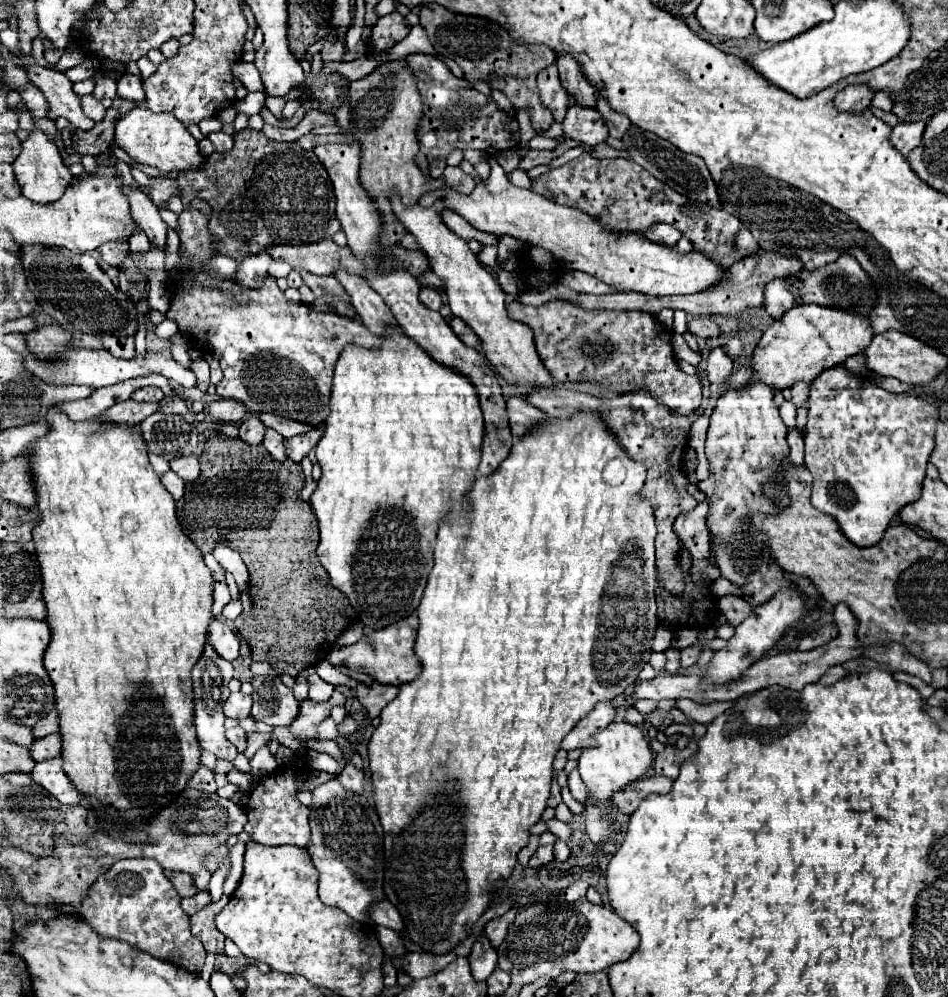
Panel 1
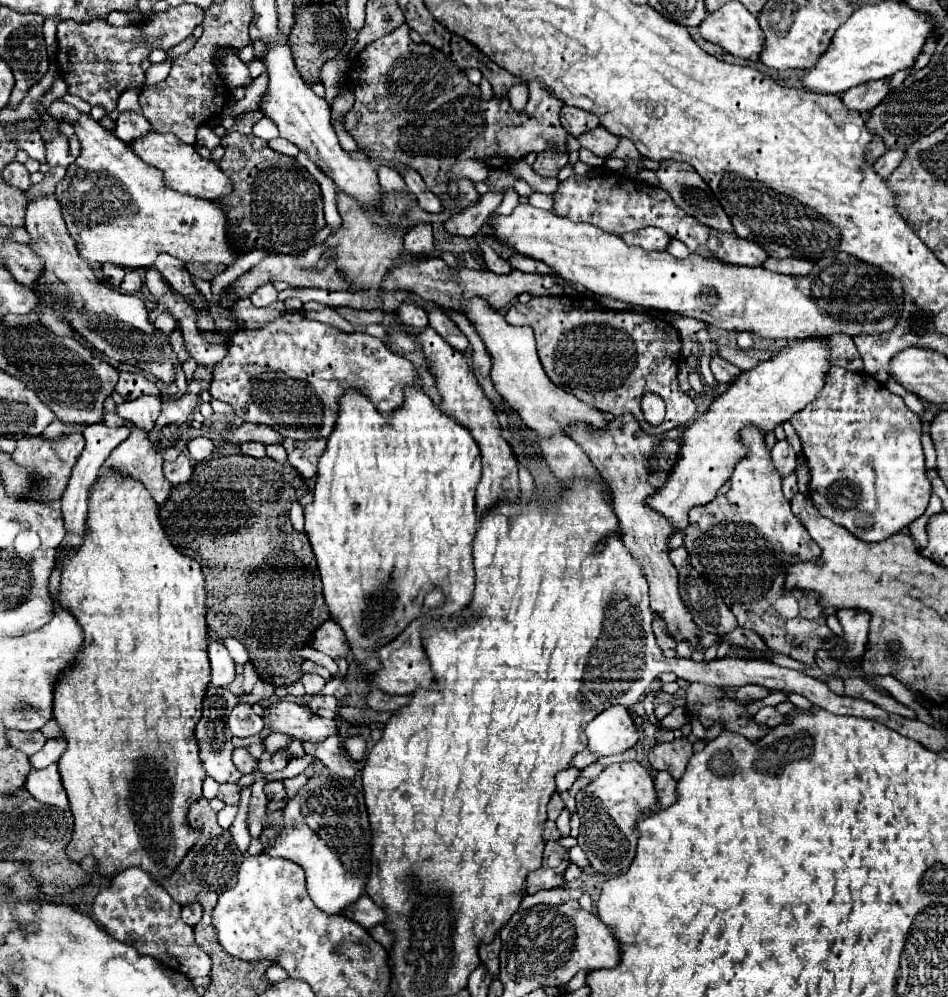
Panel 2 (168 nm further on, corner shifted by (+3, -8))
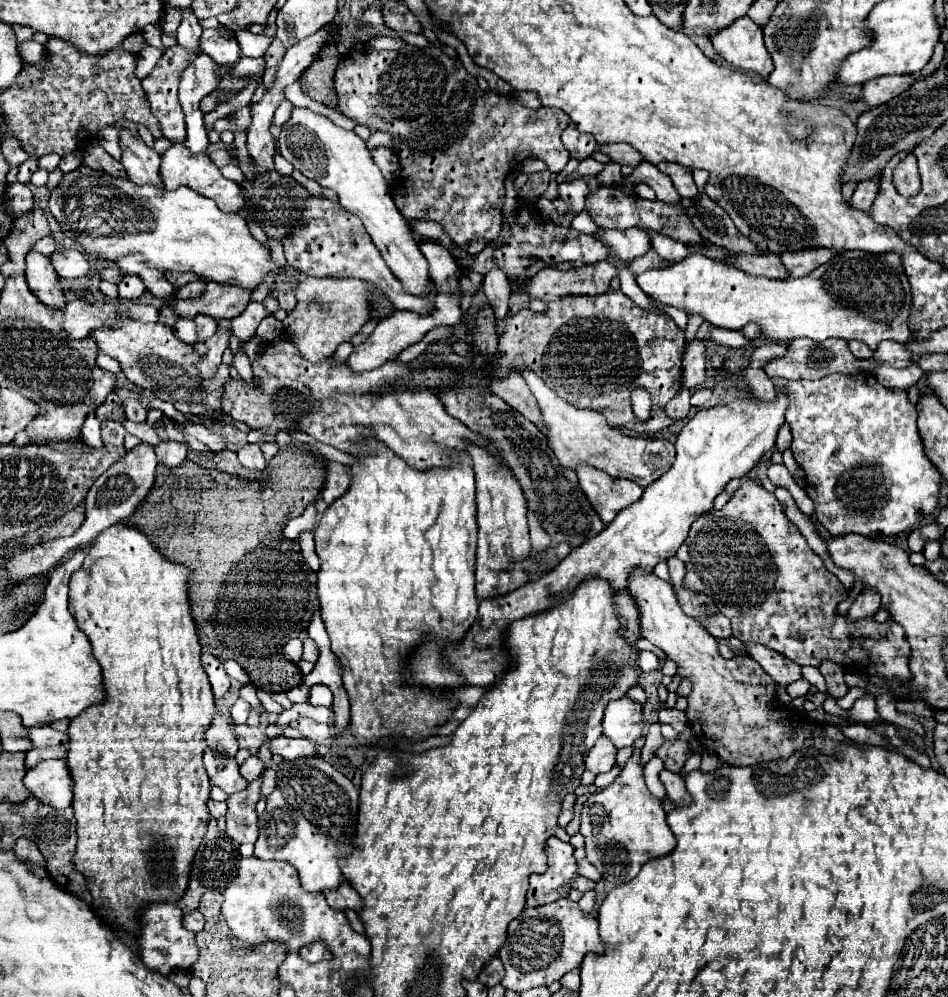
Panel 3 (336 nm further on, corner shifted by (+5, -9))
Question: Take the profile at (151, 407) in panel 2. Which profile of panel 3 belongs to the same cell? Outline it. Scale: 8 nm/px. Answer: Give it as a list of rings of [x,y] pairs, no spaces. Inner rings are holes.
[[[126,418],[126,420],[122,420],[122,426],[126,428],[128,434],[138,436],[142,442],[148,442],[148,444],[152,444],[152,446],[156,446],[156,444],[160,442],[156,430],[154,430],[146,420],[144,420],[144,422],[132,422],[132,420]]]

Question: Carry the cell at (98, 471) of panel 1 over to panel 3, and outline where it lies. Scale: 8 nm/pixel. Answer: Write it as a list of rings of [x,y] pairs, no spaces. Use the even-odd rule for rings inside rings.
[[[116,522],[114,526],[106,528],[96,536],[94,544],[88,550],[88,556],[82,564],[80,570],[76,570],[70,578],[70,614],[74,616],[76,624],[84,630],[84,634],[90,638],[90,644],[94,648],[94,656],[102,668],[102,686],[106,698],[98,704],[92,704],[88,710],[84,710],[80,716],[70,720],[68,728],[68,770],[74,782],[74,818],[78,824],[78,844],[76,852],[72,854],[72,864],[78,872],[84,874],[88,890],[94,898],[92,906],[98,912],[100,918],[104,918],[108,924],[116,922],[118,928],[126,930],[128,934],[134,934],[138,930],[138,910],[144,902],[176,902],[184,894],[188,886],[188,872],[192,858],[206,834],[208,826],[208,794],[210,794],[210,780],[204,772],[202,764],[202,754],[204,754],[204,732],[208,730],[208,724],[212,722],[212,716],[216,712],[214,706],[214,696],[212,688],[208,682],[208,676],[202,668],[200,656],[202,648],[198,642],[198,632],[196,632],[196,622],[192,618],[190,610],[190,598],[188,598],[188,578],[190,578],[190,568],[184,564],[174,564],[170,562],[152,542],[150,538],[136,526],[130,526],[126,522]]]

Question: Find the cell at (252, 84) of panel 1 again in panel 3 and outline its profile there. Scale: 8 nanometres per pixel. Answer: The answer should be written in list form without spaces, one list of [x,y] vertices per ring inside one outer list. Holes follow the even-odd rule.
[[[204,30],[200,36],[200,50],[206,52],[216,64],[236,64],[240,48],[236,38],[224,30]]]

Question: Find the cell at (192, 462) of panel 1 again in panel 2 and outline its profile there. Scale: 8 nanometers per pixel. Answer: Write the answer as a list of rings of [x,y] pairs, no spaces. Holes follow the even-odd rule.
[[[180,453],[176,457],[176,461],[166,461],[164,463],[164,475],[166,475],[166,479],[172,485],[186,483],[192,477],[192,463],[190,463],[190,459],[184,453]]]

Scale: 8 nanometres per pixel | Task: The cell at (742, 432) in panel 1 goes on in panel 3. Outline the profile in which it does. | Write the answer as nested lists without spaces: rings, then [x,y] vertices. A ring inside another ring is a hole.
[[[742,478],[740,488],[732,494],[722,510],[712,510],[712,518],[698,518],[688,538],[678,548],[676,556],[686,564],[684,586],[690,590],[706,592],[724,616],[732,622],[732,634],[742,642],[756,642],[784,654],[788,660],[800,666],[820,666],[822,660],[832,660],[844,668],[860,674],[876,674],[886,678],[908,680],[910,648],[904,630],[890,620],[876,624],[872,618],[848,624],[844,616],[834,616],[836,606],[846,600],[846,588],[824,566],[822,558],[814,554],[800,530],[788,520],[784,508],[772,492],[768,492],[758,478]]]

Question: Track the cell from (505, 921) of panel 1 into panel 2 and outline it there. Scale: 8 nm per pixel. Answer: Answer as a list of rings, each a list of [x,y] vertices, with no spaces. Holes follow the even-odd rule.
[[[498,937],[490,945],[480,947],[480,961],[492,977],[498,975],[498,953],[500,953],[500,939]]]

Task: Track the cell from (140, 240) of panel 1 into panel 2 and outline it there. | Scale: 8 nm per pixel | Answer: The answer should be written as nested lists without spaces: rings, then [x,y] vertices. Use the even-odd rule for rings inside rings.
[[[134,269],[126,271],[126,277],[124,277],[120,289],[128,291],[128,293],[134,293],[134,291],[140,291],[140,287],[142,287],[142,275],[140,275],[140,271],[134,271]]]

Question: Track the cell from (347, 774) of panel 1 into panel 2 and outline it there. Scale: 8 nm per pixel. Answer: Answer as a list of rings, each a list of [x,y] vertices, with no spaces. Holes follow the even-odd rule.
[[[332,735],[330,739],[326,739],[322,743],[306,743],[306,741],[302,741],[302,747],[304,747],[306,755],[312,753],[314,759],[322,761],[332,775],[340,775],[340,777],[348,777],[348,779],[354,777],[354,765],[344,755],[338,735]]]

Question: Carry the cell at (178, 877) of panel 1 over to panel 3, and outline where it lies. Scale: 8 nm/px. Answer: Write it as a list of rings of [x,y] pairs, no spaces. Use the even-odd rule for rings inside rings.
[[[212,818],[210,824],[208,824],[208,832],[194,856],[194,862],[192,862],[192,870],[190,870],[190,882],[188,882],[188,888],[184,892],[184,896],[176,902],[176,906],[188,914],[192,910],[198,908],[198,902],[200,902],[200,896],[204,892],[212,892],[212,890],[220,890],[224,892],[228,888],[228,884],[238,876],[238,864],[240,864],[240,852],[238,852],[240,844],[236,844],[226,832],[220,832],[218,826],[216,826],[216,820]]]

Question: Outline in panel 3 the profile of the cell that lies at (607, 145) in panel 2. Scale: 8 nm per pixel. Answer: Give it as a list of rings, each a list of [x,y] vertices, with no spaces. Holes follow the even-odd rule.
[[[600,144],[598,150],[602,154],[606,154],[612,162],[618,164],[628,164],[628,166],[636,166],[638,162],[642,162],[644,158],[640,156],[640,152],[636,152],[630,144]]]

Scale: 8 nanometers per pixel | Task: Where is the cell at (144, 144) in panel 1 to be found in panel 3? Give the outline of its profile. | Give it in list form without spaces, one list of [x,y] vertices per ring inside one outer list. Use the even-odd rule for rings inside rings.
[[[172,144],[164,154],[162,154],[162,164],[160,164],[160,178],[166,188],[178,188],[178,186],[188,186],[194,192],[212,198],[218,202],[218,208],[224,212],[240,212],[244,208],[244,198],[240,196],[240,186],[232,180],[226,180],[220,170],[214,166],[214,162],[208,158],[208,154],[192,154],[184,144]]]

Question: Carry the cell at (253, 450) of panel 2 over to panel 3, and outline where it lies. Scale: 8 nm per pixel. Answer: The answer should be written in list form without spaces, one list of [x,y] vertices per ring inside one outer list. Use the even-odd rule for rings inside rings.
[[[246,444],[240,452],[238,452],[238,460],[242,462],[242,466],[246,468],[252,468],[252,470],[264,470],[266,466],[266,460],[262,456],[262,450],[258,444]]]

